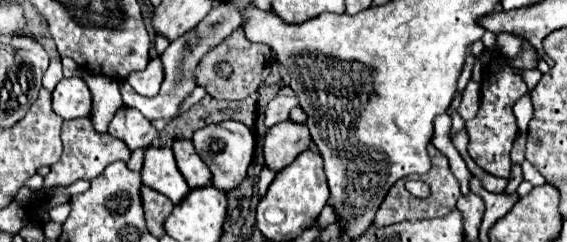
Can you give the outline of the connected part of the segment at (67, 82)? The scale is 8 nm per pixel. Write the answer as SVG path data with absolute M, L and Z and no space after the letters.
M63 78L53 90L53 110L63 120L89 116L93 94L81 78Z

